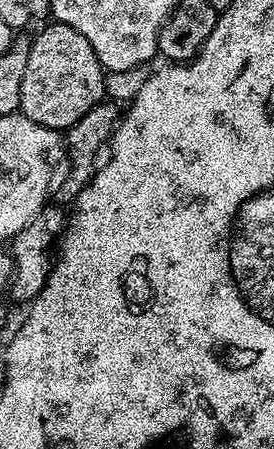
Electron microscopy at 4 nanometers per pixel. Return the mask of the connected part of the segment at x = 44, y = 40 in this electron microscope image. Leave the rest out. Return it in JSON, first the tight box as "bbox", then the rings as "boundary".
{"bbox":[20,22,105,131],"boundary":[[[50,22],[51,25],[43,28],[36,37],[32,38],[28,62],[25,63],[25,75],[21,79],[20,110],[33,123],[41,123],[46,129],[66,131],[81,119],[91,108],[104,100],[105,70],[93,52],[89,41],[79,31],[73,30],[67,24]]]}

